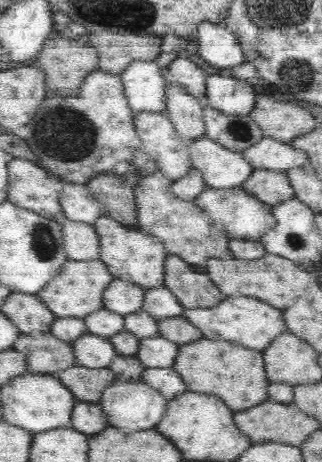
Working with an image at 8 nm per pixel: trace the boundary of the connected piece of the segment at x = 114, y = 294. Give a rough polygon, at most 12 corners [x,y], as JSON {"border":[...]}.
{"border":[[113,279],[104,308],[126,315],[142,308],[145,288]]}

